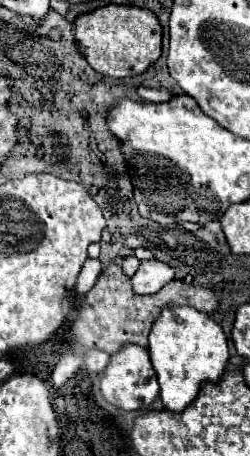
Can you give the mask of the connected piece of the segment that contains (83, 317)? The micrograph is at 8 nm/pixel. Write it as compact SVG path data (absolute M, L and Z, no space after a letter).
M112 261L110 265L106 265L102 269L94 287L86 293L84 303L82 303L74 323L70 325L72 341L86 347L86 349L100 349L100 351L106 351L110 355L116 353L116 349L120 349L120 345L124 345L126 341L134 341L142 347L148 347L148 333L152 329L152 321L160 315L160 309L164 305L192 305L198 311L208 313L208 315L214 315L218 311L218 299L216 299L212 289L186 285L184 281L178 281L178 279L170 281L156 295L136 297L132 293L130 277L124 275L120 263Z

